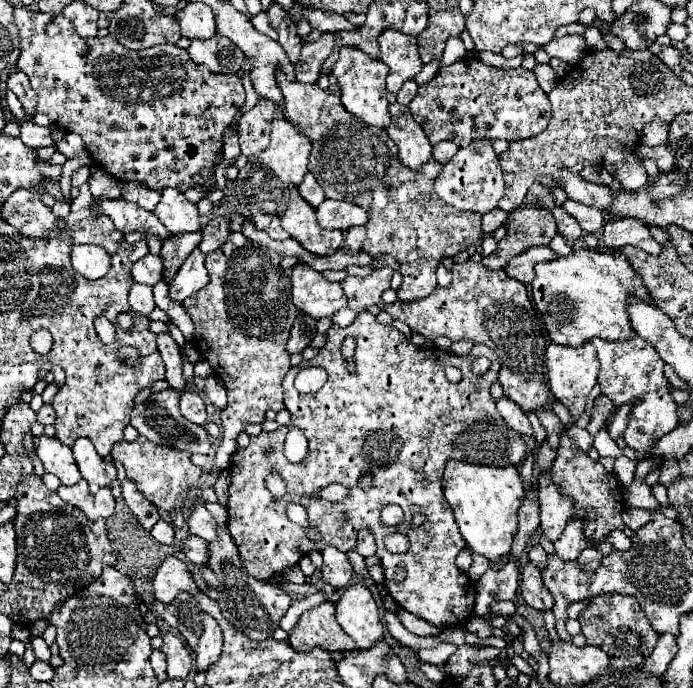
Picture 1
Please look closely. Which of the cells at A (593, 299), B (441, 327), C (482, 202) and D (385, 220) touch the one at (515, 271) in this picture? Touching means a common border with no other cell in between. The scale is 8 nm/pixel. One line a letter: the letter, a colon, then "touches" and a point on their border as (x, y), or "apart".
A: touches (539, 263)
B: touches (514, 278)
C: apart
D: apart

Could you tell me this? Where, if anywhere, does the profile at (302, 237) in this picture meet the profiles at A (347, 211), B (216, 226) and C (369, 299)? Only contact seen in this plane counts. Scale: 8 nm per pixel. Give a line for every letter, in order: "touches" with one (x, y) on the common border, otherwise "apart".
A: touches (325, 227)
B: apart
C: apart

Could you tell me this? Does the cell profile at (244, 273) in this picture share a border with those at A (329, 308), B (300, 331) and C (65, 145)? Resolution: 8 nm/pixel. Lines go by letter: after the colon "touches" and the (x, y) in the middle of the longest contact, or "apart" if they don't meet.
A: touches (291, 295)
B: touches (289, 334)
C: apart

